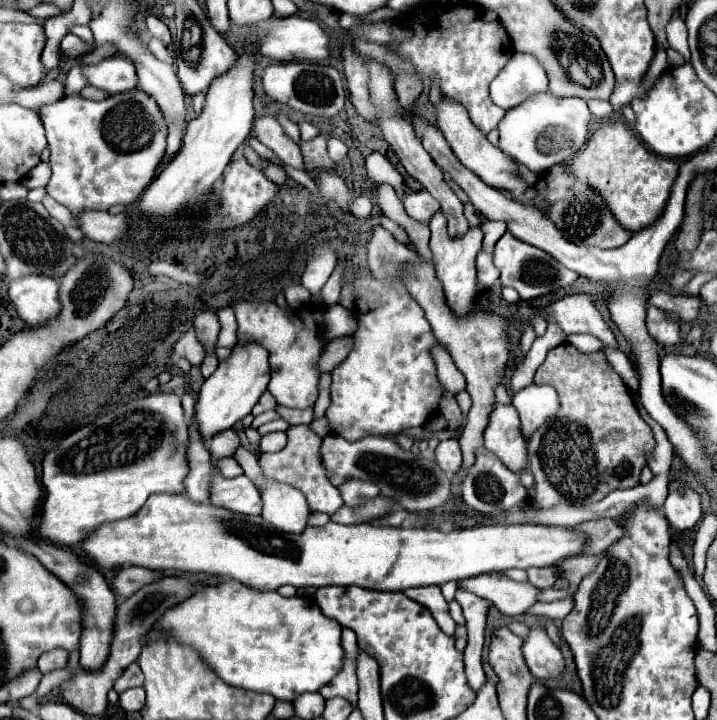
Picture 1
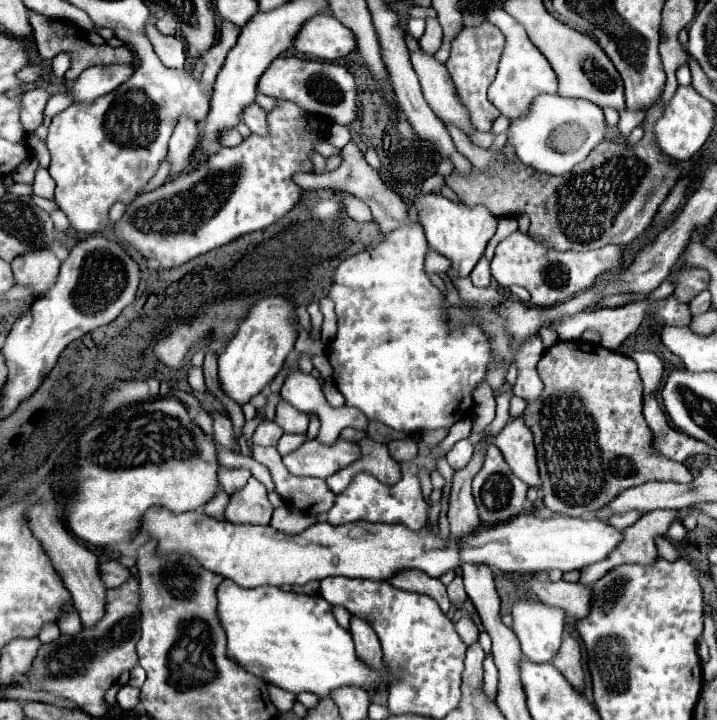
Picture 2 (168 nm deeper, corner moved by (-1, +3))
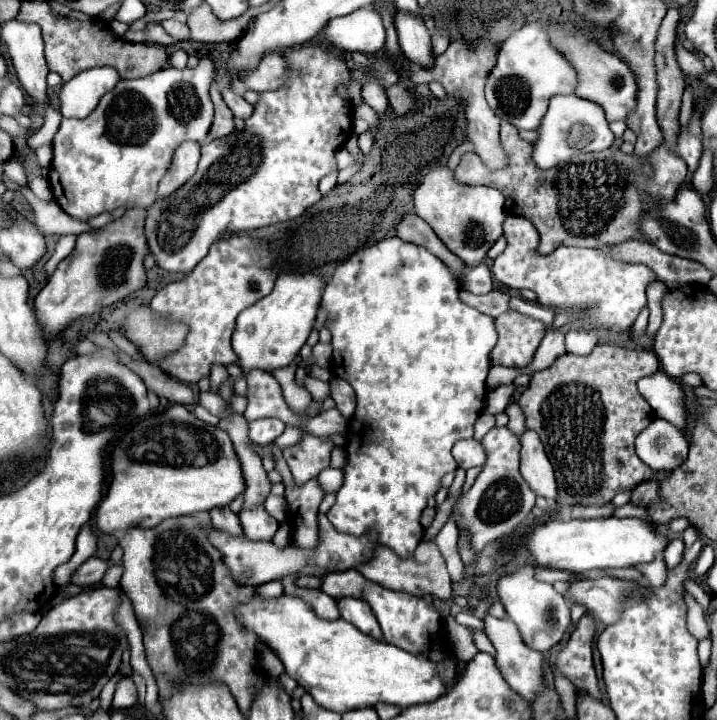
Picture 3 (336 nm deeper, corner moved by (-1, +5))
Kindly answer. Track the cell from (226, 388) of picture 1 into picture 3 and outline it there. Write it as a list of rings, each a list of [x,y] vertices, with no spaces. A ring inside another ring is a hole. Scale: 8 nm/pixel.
[[[283,273],[277,277],[273,291],[259,303],[251,305],[237,317],[233,333],[233,351],[239,357],[239,365],[247,375],[253,367],[273,371],[277,367],[291,365],[299,349],[305,345],[323,295],[325,279],[317,273]]]

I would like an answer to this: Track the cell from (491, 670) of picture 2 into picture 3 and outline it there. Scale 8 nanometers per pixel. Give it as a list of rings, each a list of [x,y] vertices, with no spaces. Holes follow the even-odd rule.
[[[471,629],[471,635],[473,635],[473,641],[475,641],[477,649],[481,649],[481,651],[485,651],[485,653],[489,653],[489,655],[495,655],[495,651],[493,651],[493,645],[489,643],[489,639],[487,639],[487,635],[485,635],[483,631]]]

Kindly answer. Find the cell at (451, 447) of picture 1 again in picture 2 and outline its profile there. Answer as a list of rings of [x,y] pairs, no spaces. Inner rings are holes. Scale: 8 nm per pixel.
[[[461,439],[453,445],[453,449],[445,455],[447,457],[447,463],[453,467],[453,469],[461,469],[469,463],[473,455],[473,443],[469,439]]]

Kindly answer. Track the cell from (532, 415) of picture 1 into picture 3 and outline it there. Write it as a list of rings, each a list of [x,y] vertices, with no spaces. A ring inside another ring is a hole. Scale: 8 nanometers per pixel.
[[[507,311],[497,317],[497,331],[499,341],[491,351],[491,367],[525,367],[531,363],[533,353],[547,333],[547,327],[533,317]]]

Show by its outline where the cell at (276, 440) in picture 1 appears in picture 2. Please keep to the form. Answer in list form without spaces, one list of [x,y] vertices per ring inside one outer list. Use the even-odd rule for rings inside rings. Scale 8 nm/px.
[[[273,421],[261,423],[253,433],[253,443],[263,447],[277,447],[277,441],[281,439],[281,435],[283,435],[283,429],[277,423]]]

